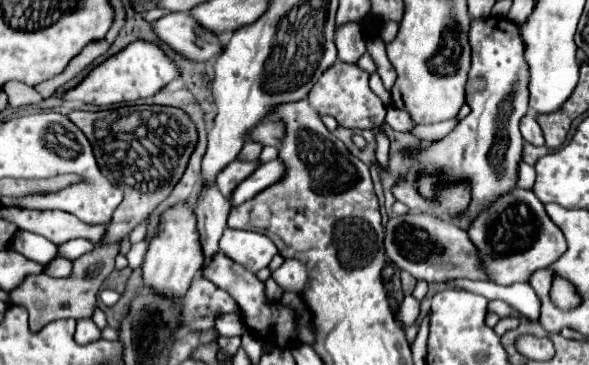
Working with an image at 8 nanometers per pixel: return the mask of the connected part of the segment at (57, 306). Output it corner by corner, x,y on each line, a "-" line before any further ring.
120,242
114,244
98,244
92,252
82,255
73,261
72,276
68,278
52,278
48,274
28,276
28,314
30,314
30,330
38,332
46,324
62,318
92,318
96,310
96,296
104,282
104,278
114,270
114,258
120,250

